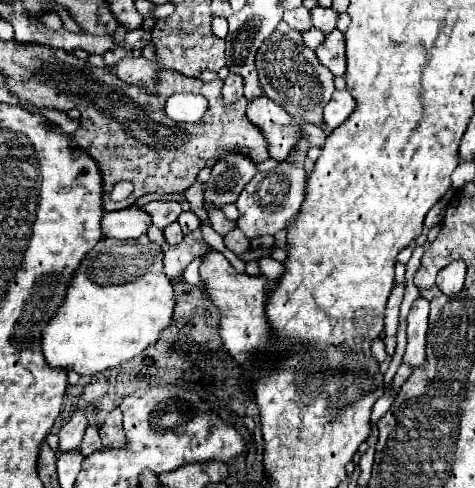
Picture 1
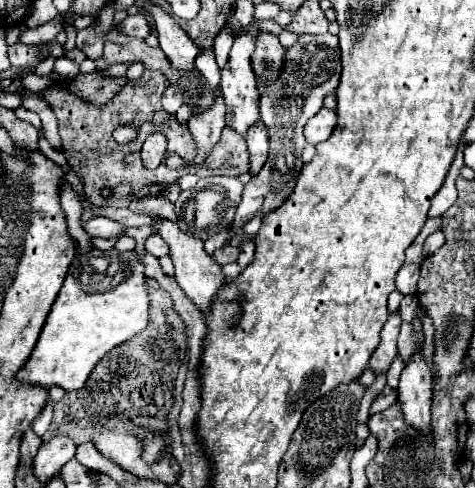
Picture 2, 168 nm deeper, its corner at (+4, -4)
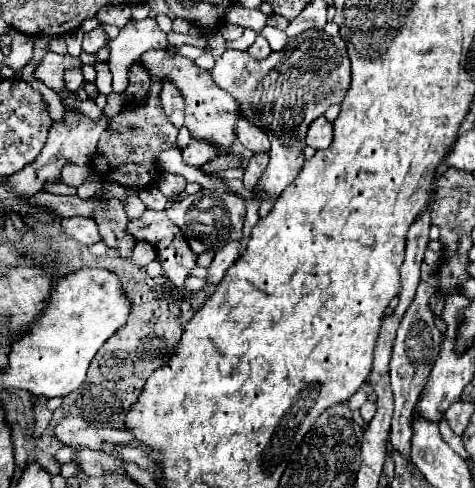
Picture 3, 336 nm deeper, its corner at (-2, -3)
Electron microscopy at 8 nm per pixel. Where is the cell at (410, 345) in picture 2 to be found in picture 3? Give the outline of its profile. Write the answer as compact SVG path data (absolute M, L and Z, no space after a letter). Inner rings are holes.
M421 282L417 288L417 296L407 310L407 316L403 316L397 338L395 338L395 348L391 356L391 388L395 396L395 414L393 414L393 424L391 424L391 446L399 450L403 456L409 458L411 450L411 416L413 416L413 406L419 400L423 386L427 382L427 376L431 374L431 368L435 366L435 356L439 354L439 342L441 342L441 332L435 326L435 318L429 310L429 300L433 296L433 288L427 282Z

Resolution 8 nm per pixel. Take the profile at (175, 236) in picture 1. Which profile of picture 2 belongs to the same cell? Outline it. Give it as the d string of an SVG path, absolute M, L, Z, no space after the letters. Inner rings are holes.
M151 233L147 237L147 241L145 241L145 251L151 253L151 255L155 255L155 257L163 257L163 255L169 253L169 247L165 245L165 241L157 233Z

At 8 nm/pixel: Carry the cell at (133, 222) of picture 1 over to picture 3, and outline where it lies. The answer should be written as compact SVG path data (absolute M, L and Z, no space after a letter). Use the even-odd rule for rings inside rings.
M73 216L73 218L65 218L63 220L63 228L69 236L73 236L75 240L89 244L89 242L99 242L101 234L97 228L97 222L93 218L81 218L81 216Z

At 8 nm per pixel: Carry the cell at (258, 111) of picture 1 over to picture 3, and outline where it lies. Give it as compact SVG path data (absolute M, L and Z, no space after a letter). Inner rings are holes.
M255 152L251 156L251 160L249 160L247 168L245 168L245 176L243 176L243 184L245 184L247 190L251 190L257 184L259 176L263 174L267 164L269 164L269 154L267 152Z

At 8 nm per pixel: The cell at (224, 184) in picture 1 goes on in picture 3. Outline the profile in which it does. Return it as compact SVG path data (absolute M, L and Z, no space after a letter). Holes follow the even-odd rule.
M203 188L201 192L185 196L183 200L169 200L165 206L165 212L169 220L181 228L193 252L197 254L207 250L219 250L229 242L241 240L241 228L245 220L245 202L233 192Z

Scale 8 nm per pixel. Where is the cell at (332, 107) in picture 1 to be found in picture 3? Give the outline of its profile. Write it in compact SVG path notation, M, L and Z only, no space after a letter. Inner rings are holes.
M321 116L319 120L315 120L309 126L307 146L315 148L315 150L321 150L321 148L329 148L331 142L333 142L333 124L325 116Z

